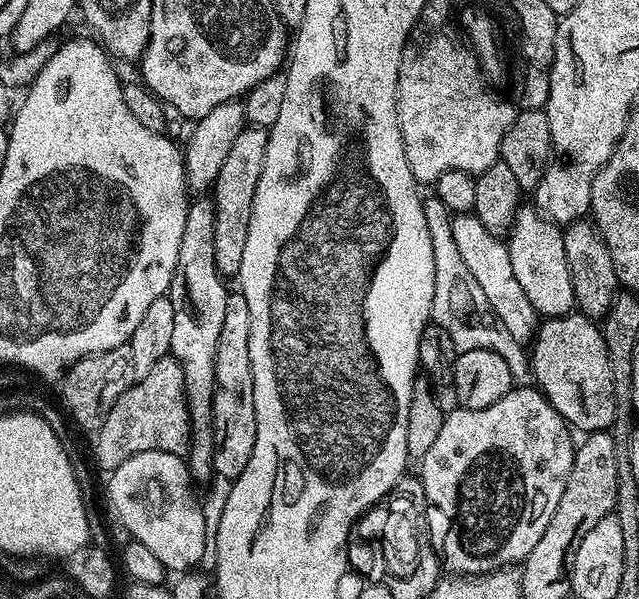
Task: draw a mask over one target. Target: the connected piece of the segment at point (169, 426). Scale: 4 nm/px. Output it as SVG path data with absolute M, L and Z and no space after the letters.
M168 354L154 364L145 378L136 380L113 402L113 410L94 433L95 460L107 474L117 470L121 462L129 462L133 454L145 450L161 450L165 454L186 457L191 449L191 415L185 394L185 374L175 357Z

